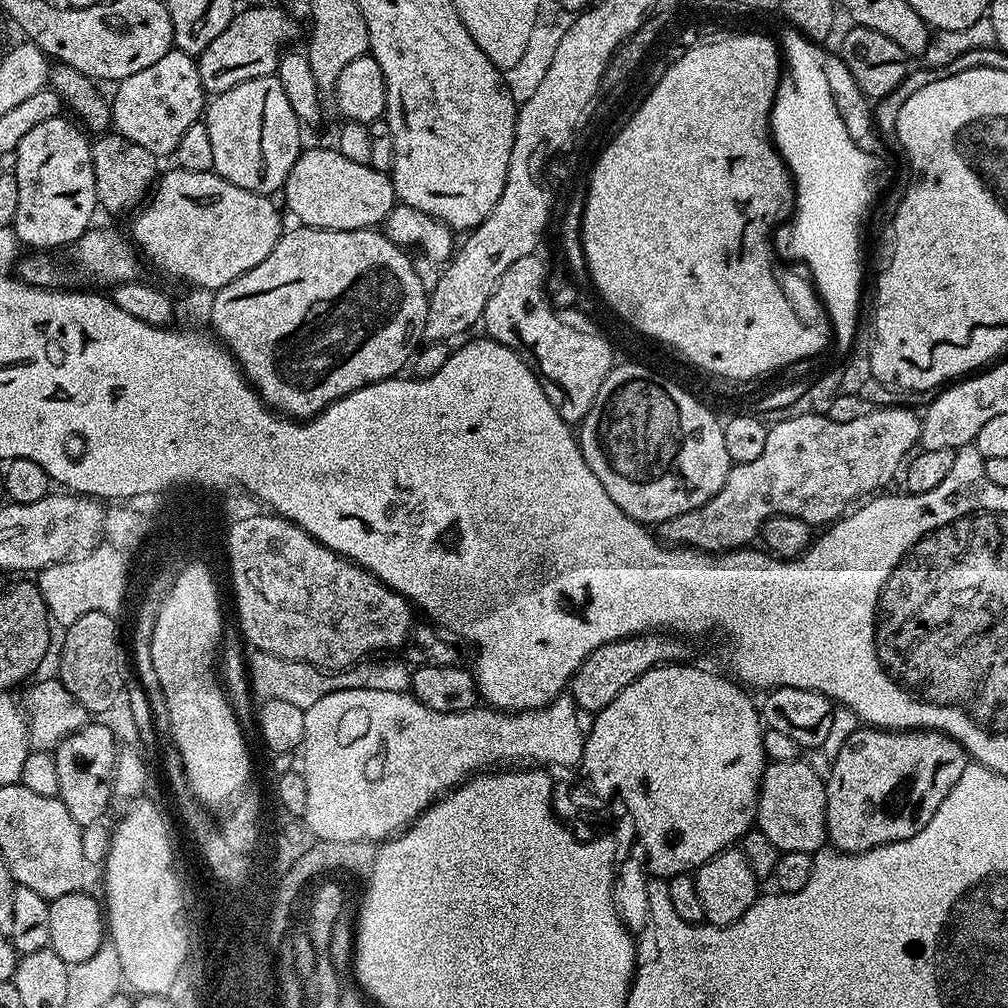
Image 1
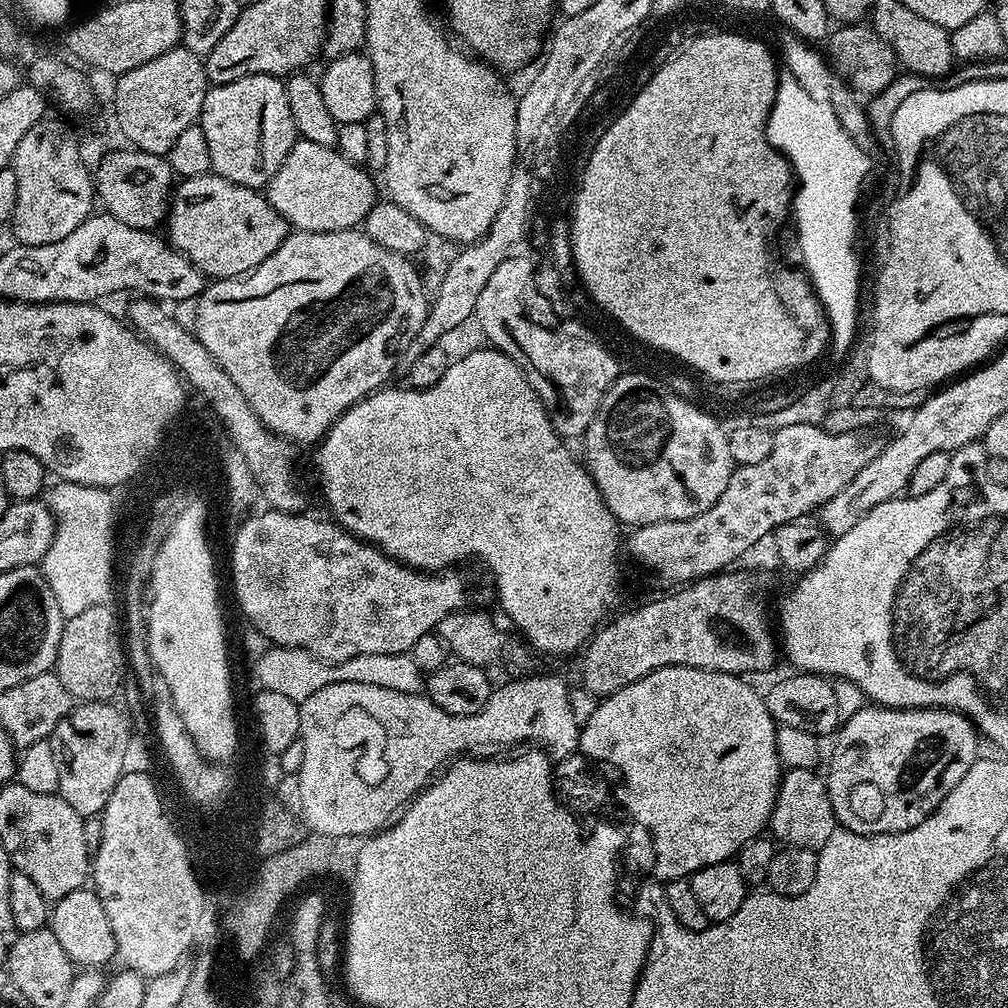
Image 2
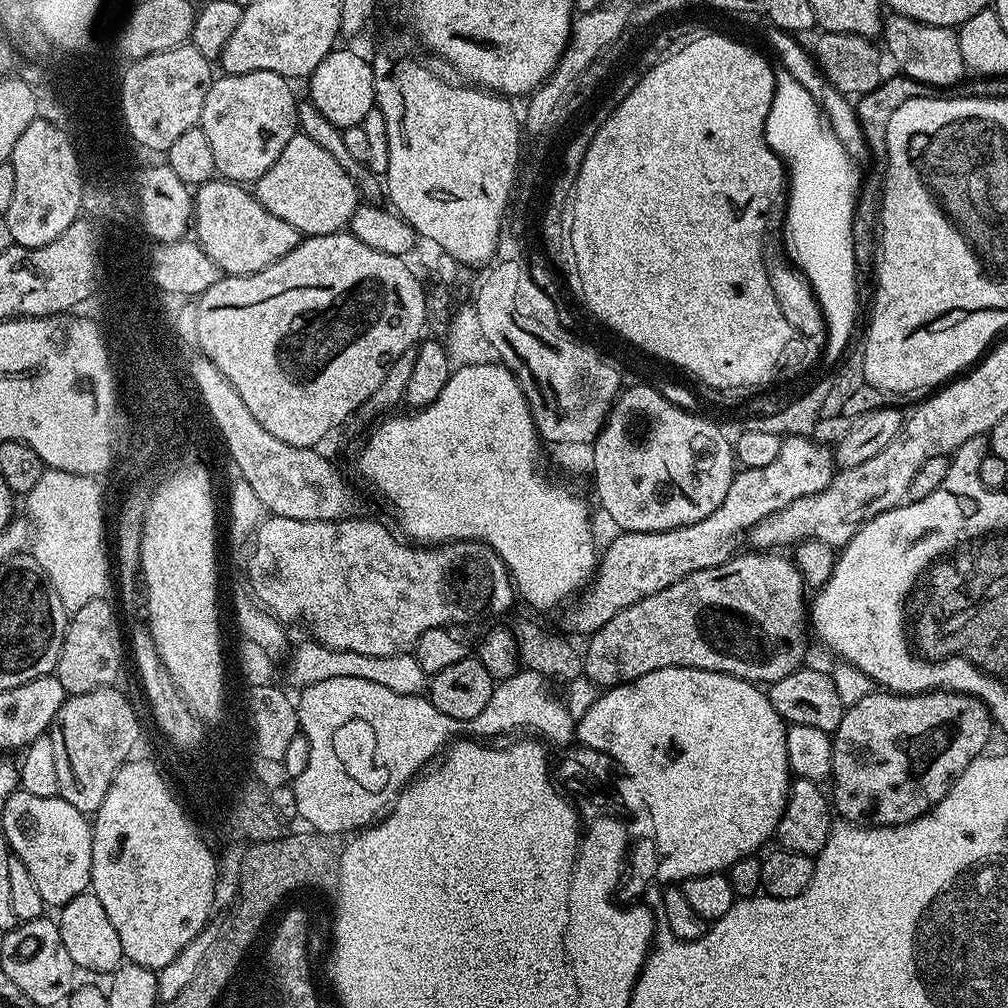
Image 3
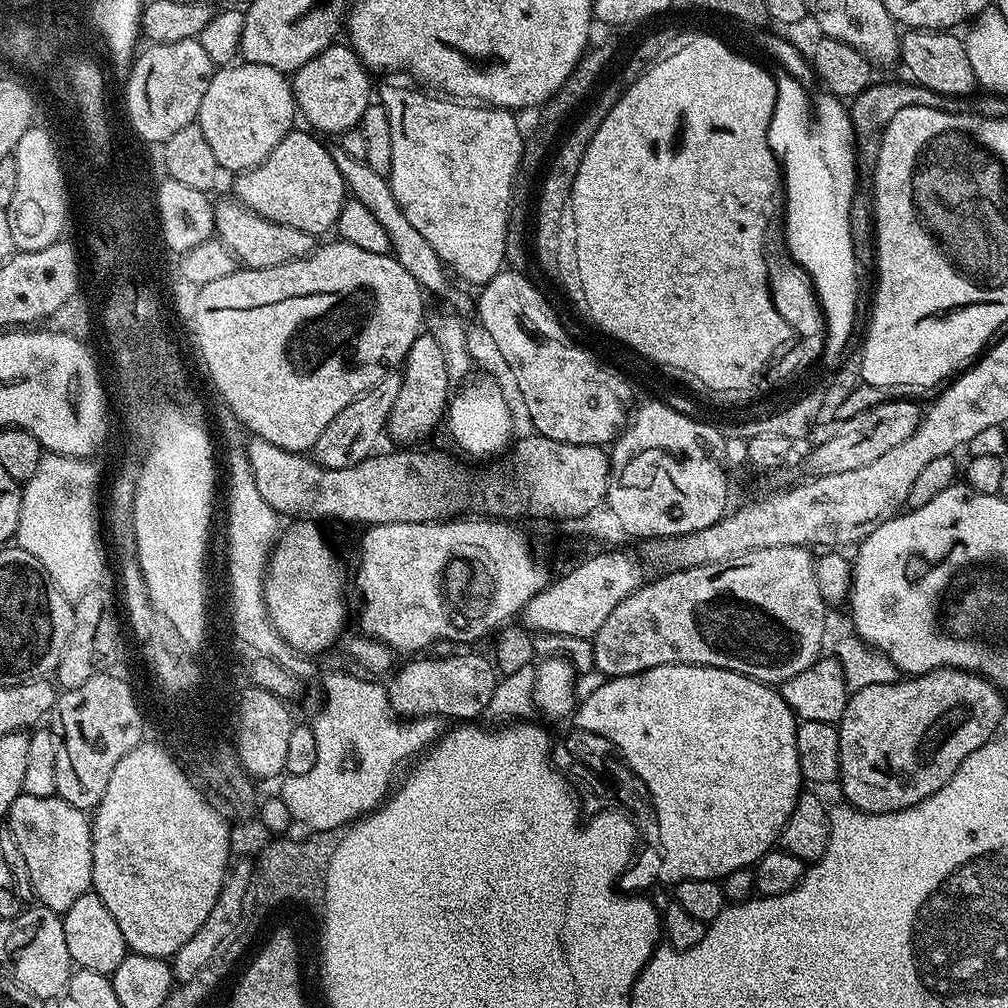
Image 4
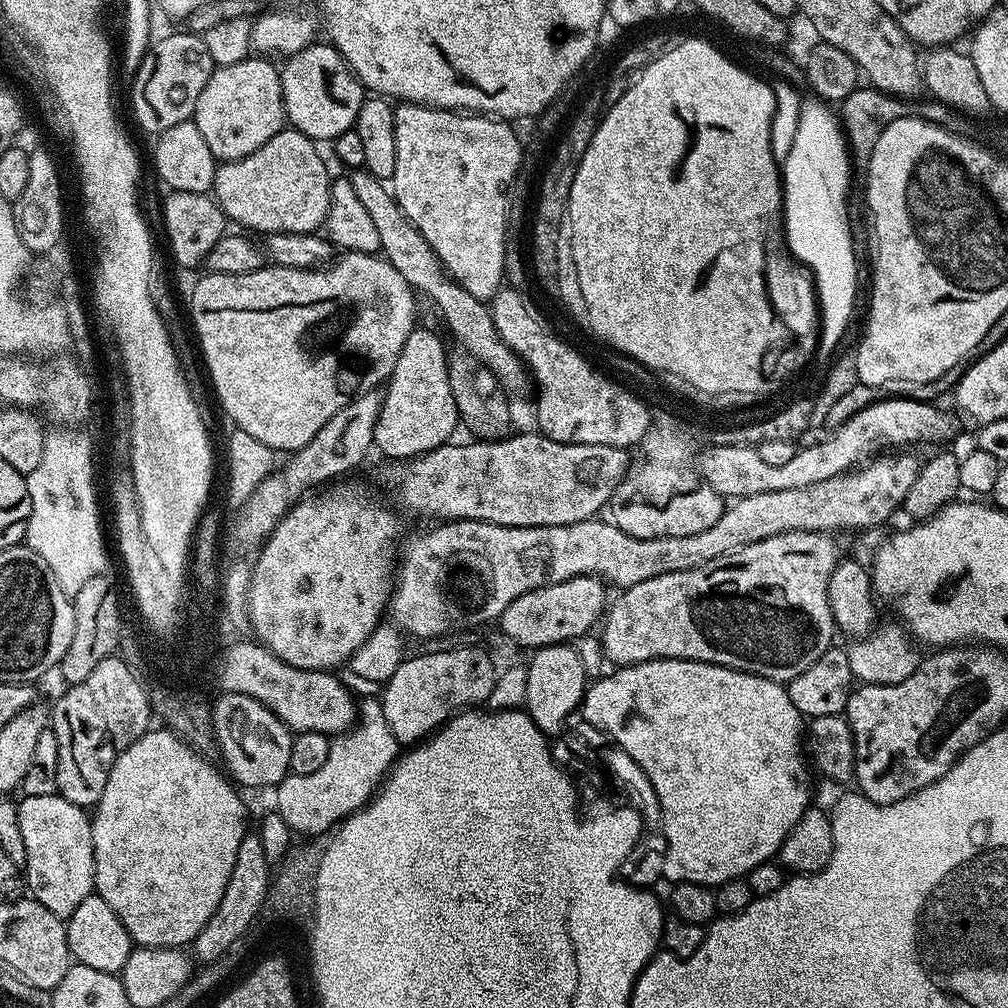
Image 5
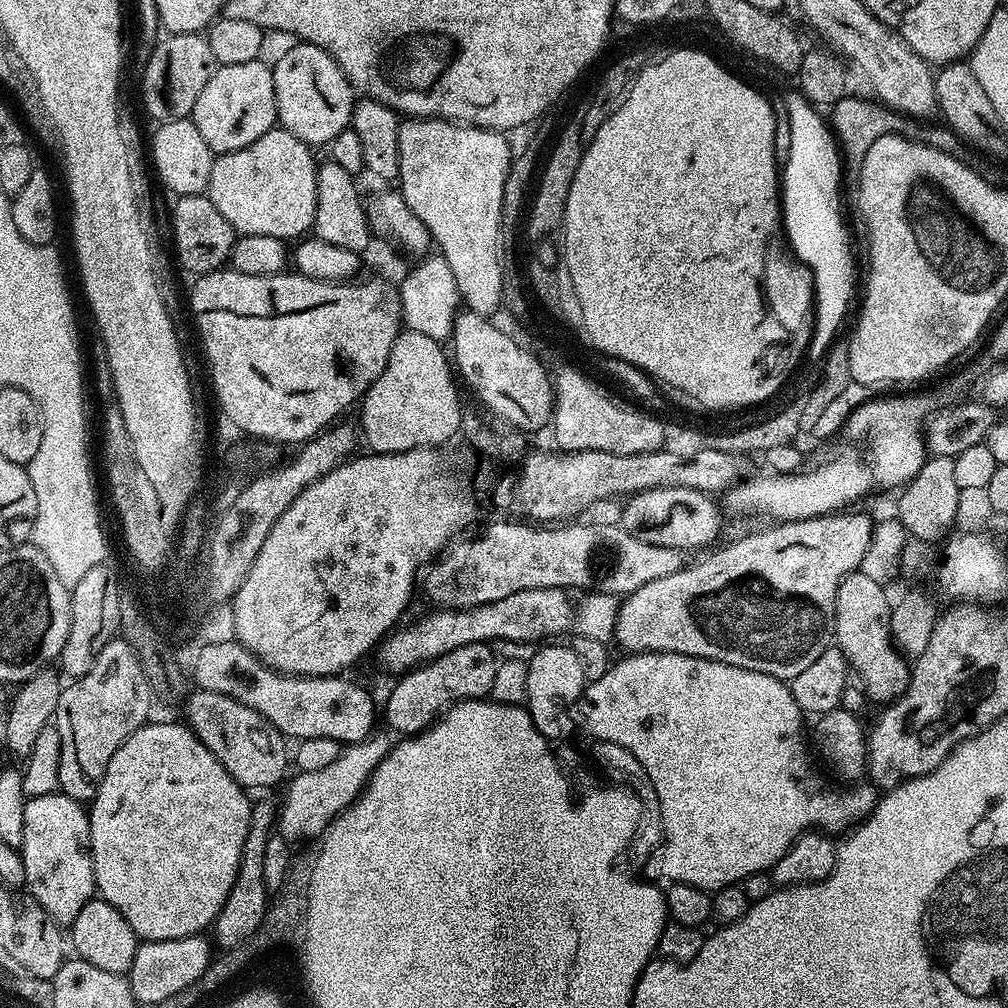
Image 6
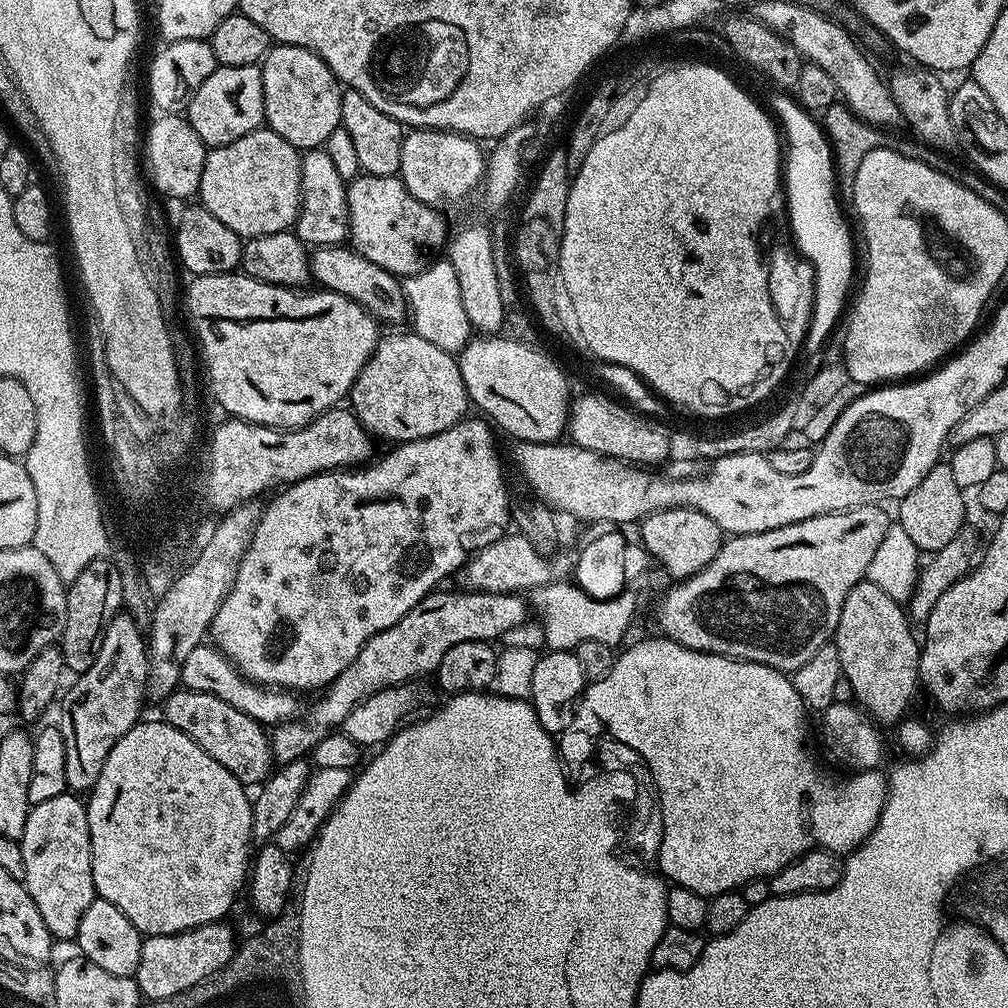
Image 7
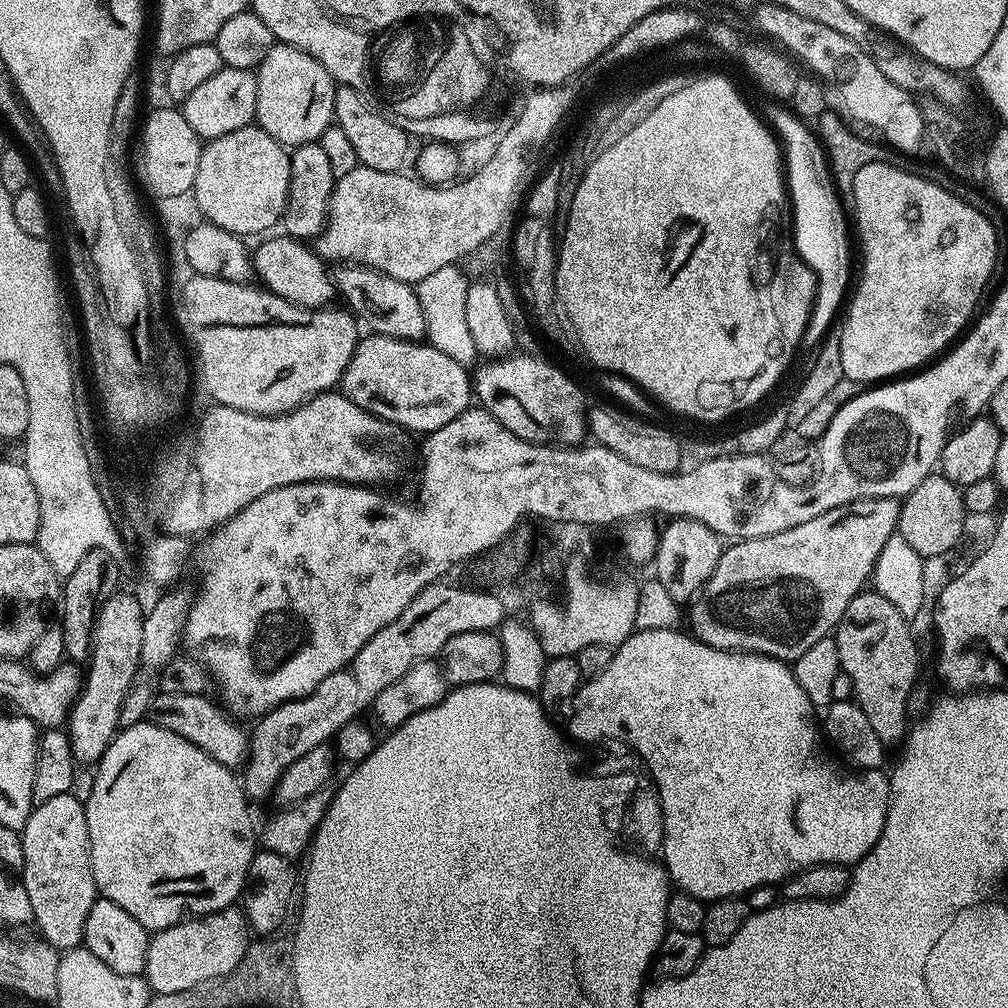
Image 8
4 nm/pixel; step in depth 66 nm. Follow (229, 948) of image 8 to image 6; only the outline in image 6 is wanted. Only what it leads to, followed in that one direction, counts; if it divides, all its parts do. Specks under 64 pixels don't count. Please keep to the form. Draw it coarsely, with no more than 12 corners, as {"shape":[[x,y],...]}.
{"shape":[[204,934],[137,943],[126,973],[140,1006],[197,984]]}

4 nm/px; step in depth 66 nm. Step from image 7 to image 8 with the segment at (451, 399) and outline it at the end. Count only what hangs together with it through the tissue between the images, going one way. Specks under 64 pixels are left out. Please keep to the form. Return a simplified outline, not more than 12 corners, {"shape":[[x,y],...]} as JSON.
{"shape":[[368,334],[338,385],[354,406],[427,434],[473,403],[465,365]]}

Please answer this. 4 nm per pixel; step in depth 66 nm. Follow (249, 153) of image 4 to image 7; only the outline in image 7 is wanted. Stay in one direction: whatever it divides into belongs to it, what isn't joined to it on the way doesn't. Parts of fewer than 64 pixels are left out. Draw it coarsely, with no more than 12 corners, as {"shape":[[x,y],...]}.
{"shape":[[217,66],[186,119],[209,148],[265,123],[262,74]]}

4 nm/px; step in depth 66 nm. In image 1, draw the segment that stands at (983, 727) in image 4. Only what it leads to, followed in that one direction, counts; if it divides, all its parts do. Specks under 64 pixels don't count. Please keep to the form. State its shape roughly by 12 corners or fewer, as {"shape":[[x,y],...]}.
{"shape":[[860,726],[826,772],[838,852],[914,838],[970,757]]}

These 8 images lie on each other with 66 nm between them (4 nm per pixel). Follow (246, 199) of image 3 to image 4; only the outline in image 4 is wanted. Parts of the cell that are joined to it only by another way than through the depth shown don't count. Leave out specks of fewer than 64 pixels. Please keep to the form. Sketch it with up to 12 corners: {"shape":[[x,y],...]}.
{"shape":[[217,203],[215,235],[245,268],[282,266],[317,237]]}

